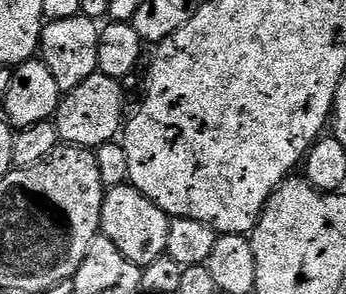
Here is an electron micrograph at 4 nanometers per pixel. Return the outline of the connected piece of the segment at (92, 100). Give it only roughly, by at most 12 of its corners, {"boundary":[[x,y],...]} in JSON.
{"boundary":[[96,73],[53,116],[68,147],[97,149],[125,123],[120,80]]}

